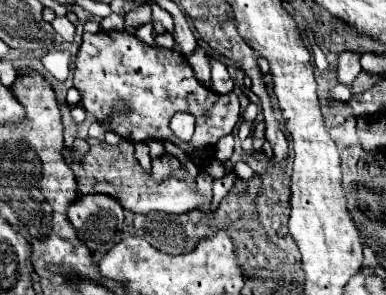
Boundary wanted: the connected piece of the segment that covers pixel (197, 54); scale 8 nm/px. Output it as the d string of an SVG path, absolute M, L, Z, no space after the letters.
M196 49L190 57L188 57L188 63L192 65L194 73L196 73L196 79L200 83L204 83L206 87L210 87L210 65L208 65L208 55L204 49Z

